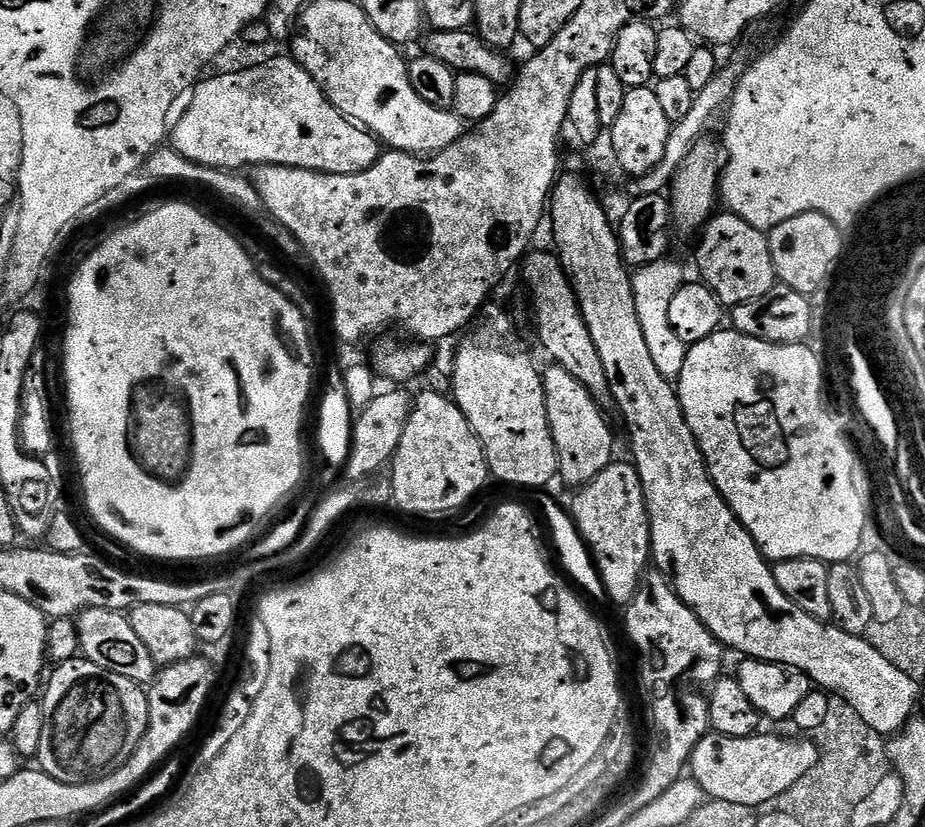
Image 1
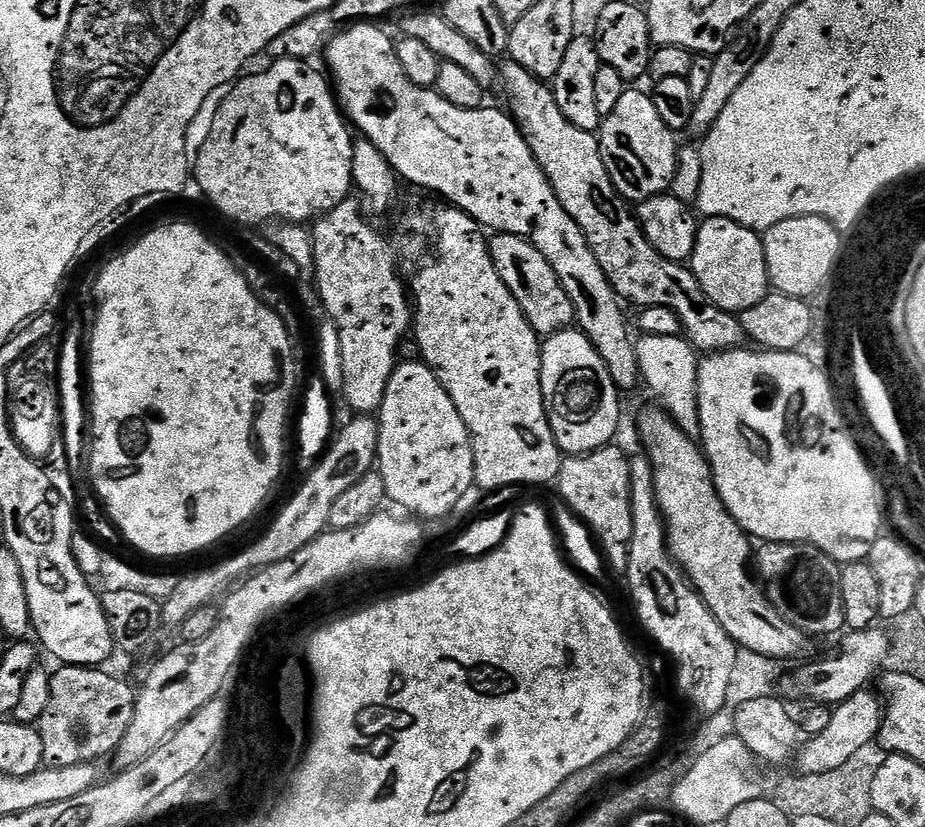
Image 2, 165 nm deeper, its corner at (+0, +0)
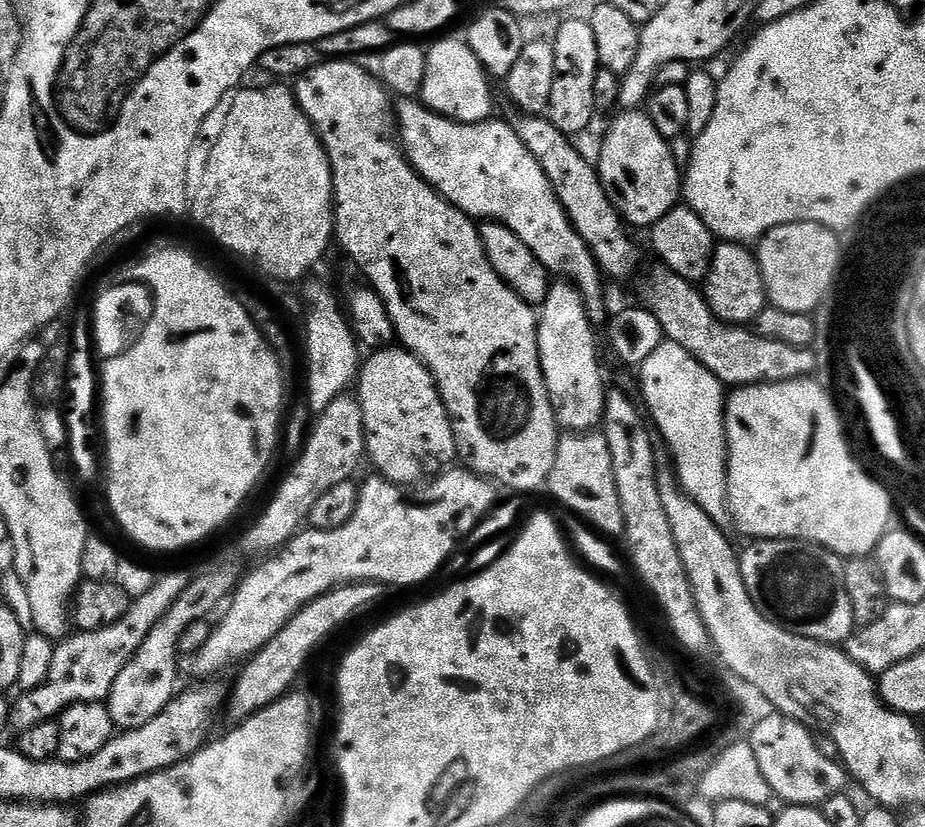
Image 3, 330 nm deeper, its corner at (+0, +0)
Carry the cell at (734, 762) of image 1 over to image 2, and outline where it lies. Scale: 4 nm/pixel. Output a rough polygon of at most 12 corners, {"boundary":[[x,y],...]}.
{"boundary":[[872,690],[835,705],[798,749],[803,775],[838,770],[879,737]]}

